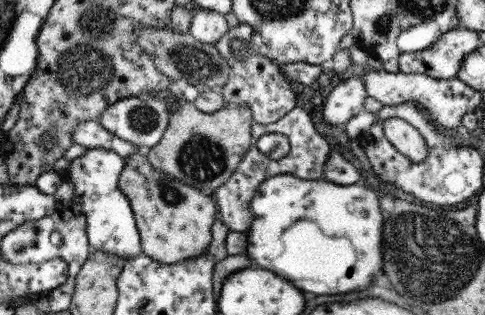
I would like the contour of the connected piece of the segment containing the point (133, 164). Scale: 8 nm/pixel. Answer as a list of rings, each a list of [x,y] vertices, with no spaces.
[[[143,149],[138,153],[132,153],[126,159],[124,169],[120,171],[119,189],[131,200],[139,235],[142,238],[142,253],[148,257],[154,257],[156,261],[168,263],[168,265],[186,261],[186,259],[194,259],[194,257],[206,253],[206,249],[212,241],[212,223],[216,221],[216,205],[210,199],[210,195],[206,197],[206,194],[202,193],[200,189],[178,181],[162,171],[156,171],[148,161],[148,153]]]

